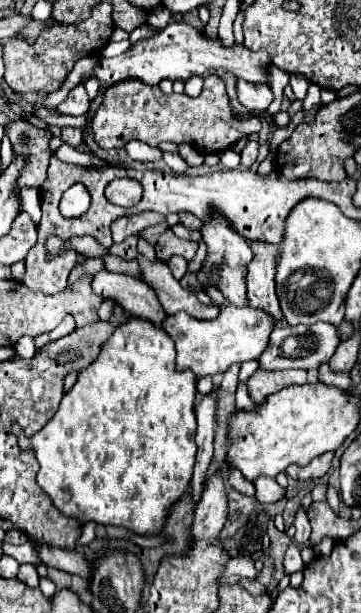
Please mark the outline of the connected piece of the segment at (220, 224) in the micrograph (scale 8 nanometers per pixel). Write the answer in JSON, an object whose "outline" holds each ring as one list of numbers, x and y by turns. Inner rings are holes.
{"outline":[[211,215,209,219,205,219,199,233,201,233,201,239,207,245,207,257,205,257,203,267,197,271,197,281,205,287,209,287,209,285,217,287,229,303,235,303,239,307,247,305,245,273,247,273,247,263,253,259,251,241,247,241,235,229,231,229,229,221,221,215],[213,267,219,267,219,271,213,273]]}

